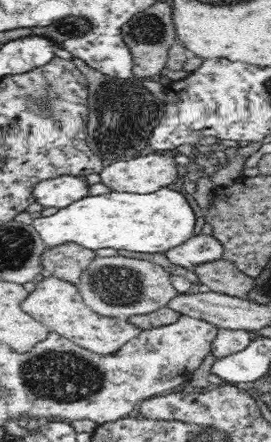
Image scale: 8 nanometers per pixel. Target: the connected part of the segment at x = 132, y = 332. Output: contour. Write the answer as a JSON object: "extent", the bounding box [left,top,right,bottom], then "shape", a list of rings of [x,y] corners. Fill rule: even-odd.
{"extent":[24,276,142,355],"shape":[[[50,276],[41,277],[35,283],[35,290],[24,300],[24,312],[48,326],[50,331],[60,334],[95,355],[115,355],[128,340],[139,336],[142,331],[124,317],[109,318],[97,314],[89,308],[88,304],[85,304],[77,286],[69,281]]]}

